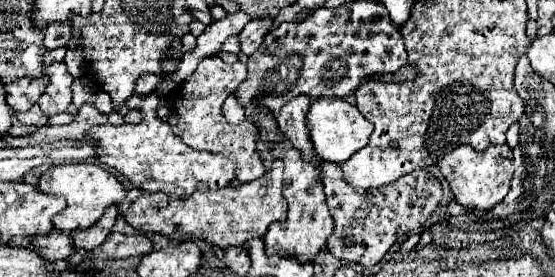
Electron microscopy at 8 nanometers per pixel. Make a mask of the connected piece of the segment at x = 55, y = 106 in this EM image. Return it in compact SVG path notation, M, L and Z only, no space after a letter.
M55 62L51 64L45 74L49 74L49 86L45 90L45 94L39 98L39 108L47 114L59 114L65 112L67 106L71 104L71 82L73 76L67 72L65 62Z

